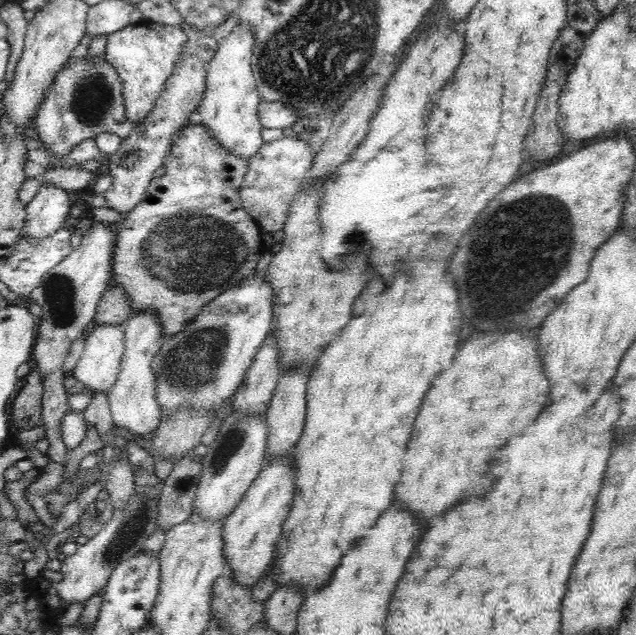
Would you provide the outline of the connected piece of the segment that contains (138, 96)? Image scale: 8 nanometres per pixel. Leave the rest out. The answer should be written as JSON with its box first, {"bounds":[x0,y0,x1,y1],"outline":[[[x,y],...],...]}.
{"bounds":[106,20,190,127],"outline":[[[145,20],[142,25],[126,27],[107,37],[106,61],[114,68],[115,75],[121,81],[123,113],[134,127],[144,123],[145,117],[156,107],[162,91],[176,71],[176,65],[188,51],[186,45],[190,35],[182,28]]]}

